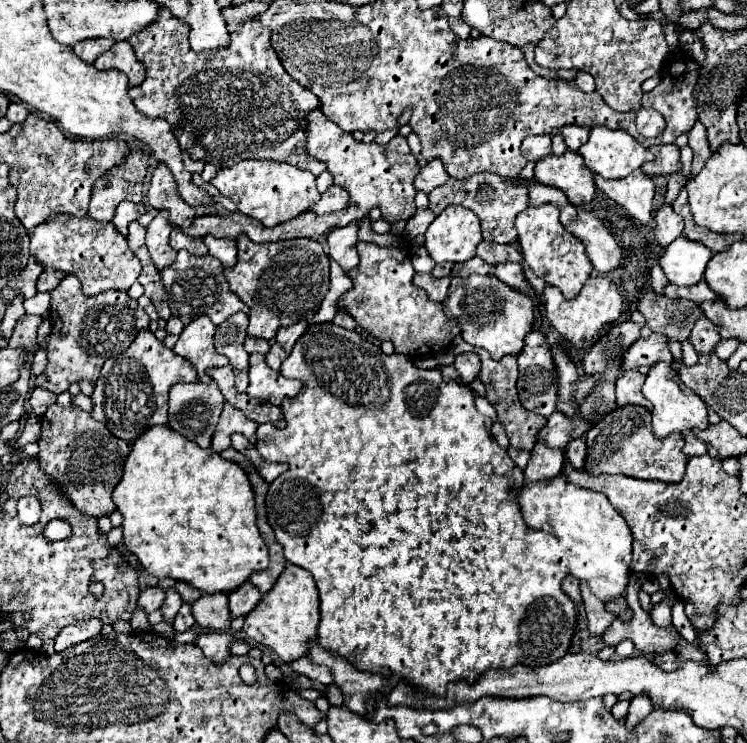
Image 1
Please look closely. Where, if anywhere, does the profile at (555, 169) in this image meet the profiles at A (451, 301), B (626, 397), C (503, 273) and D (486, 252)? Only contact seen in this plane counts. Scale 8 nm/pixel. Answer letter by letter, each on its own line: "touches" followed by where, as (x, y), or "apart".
A: apart
B: apart
C: apart
D: apart

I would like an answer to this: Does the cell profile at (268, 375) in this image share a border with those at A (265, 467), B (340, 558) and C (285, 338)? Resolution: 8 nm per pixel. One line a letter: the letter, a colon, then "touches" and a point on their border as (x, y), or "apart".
A: apart
B: touches (293, 378)
C: apart

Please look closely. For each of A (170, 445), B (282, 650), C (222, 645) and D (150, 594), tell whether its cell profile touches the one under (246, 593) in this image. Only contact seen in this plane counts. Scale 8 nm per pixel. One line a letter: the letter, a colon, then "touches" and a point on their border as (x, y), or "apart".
A: touches (238, 587)
B: touches (254, 607)
C: apart
D: apart

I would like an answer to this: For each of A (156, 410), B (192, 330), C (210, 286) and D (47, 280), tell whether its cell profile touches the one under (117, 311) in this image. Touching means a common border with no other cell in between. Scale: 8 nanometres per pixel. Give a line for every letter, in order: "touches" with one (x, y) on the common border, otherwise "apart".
A: touches (121, 354)
B: apart
C: apart
D: touches (57, 284)

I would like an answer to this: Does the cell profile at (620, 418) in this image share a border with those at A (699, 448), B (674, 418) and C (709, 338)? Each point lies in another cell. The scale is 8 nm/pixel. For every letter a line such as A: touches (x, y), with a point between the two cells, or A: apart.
A: touches (684, 445)
B: touches (656, 435)
C: apart

